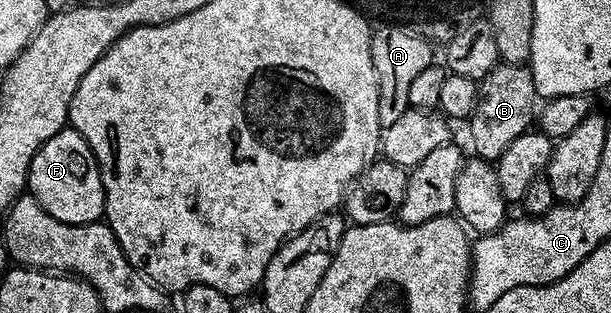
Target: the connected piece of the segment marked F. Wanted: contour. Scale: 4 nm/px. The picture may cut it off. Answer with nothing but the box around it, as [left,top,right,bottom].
[27,126,104,224]

